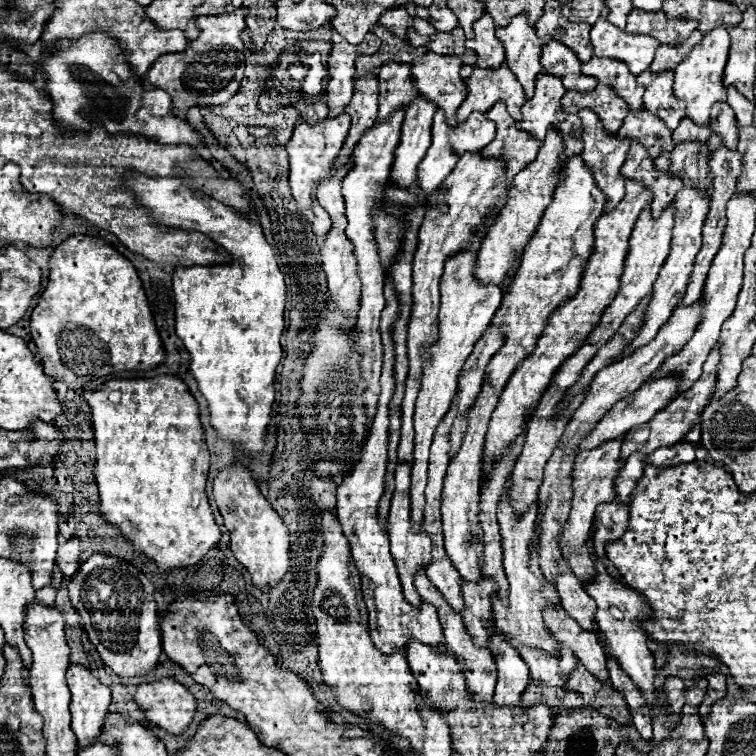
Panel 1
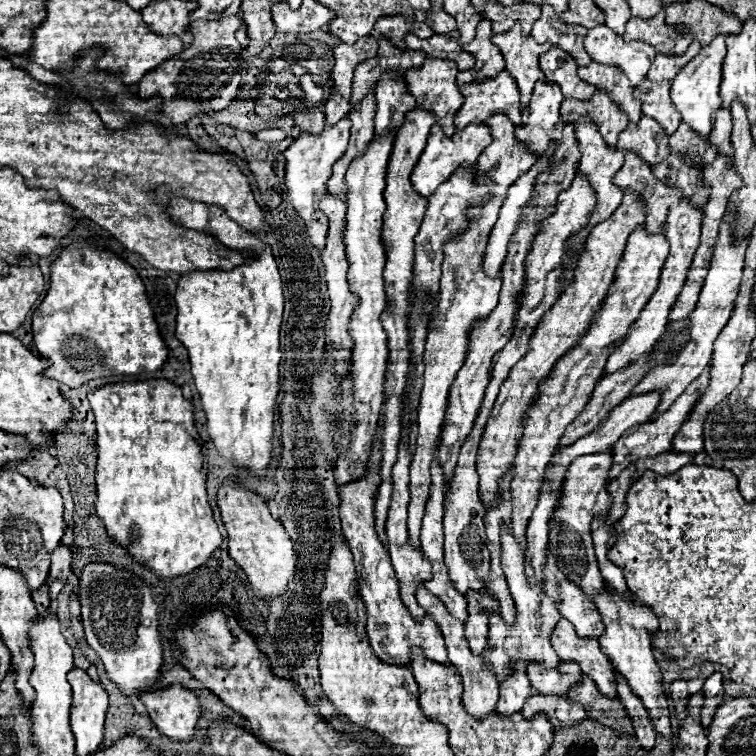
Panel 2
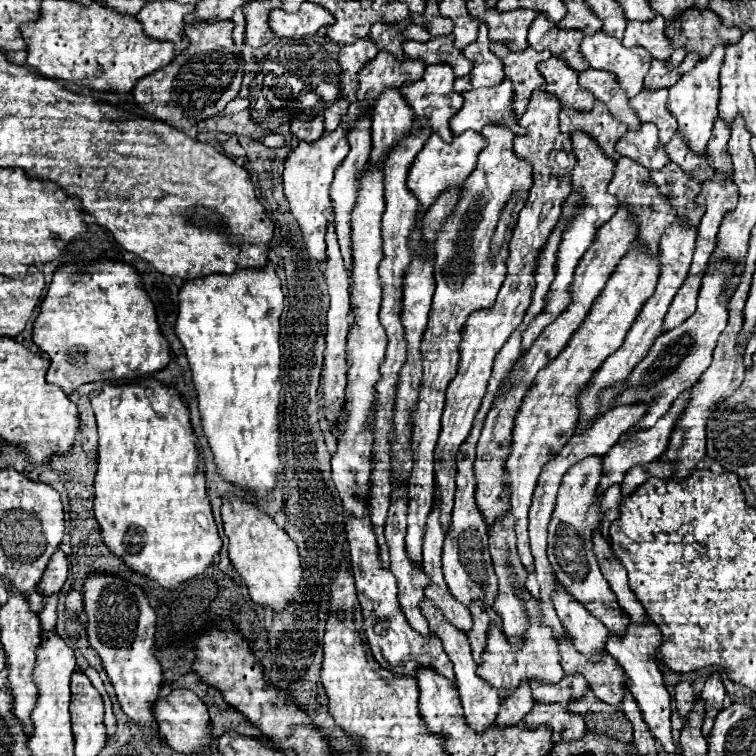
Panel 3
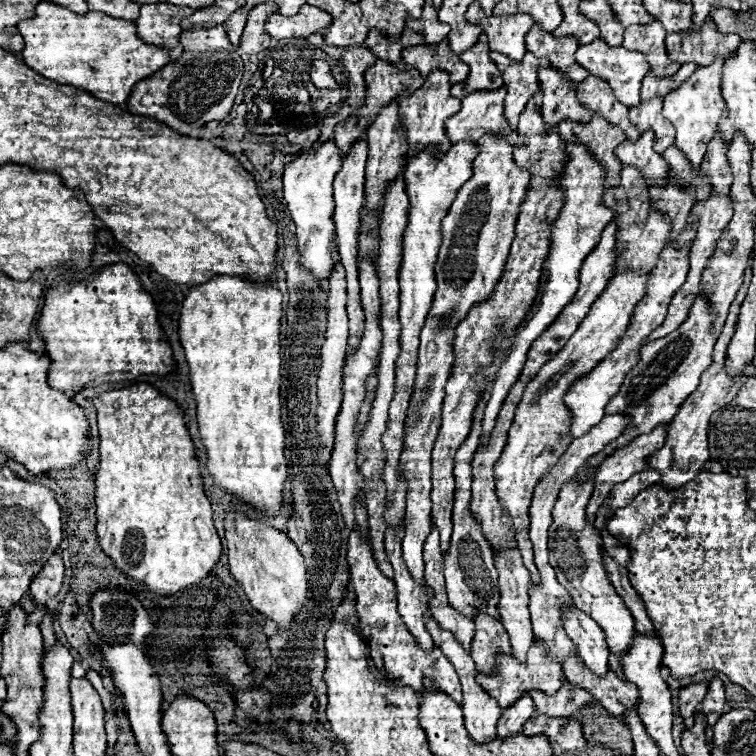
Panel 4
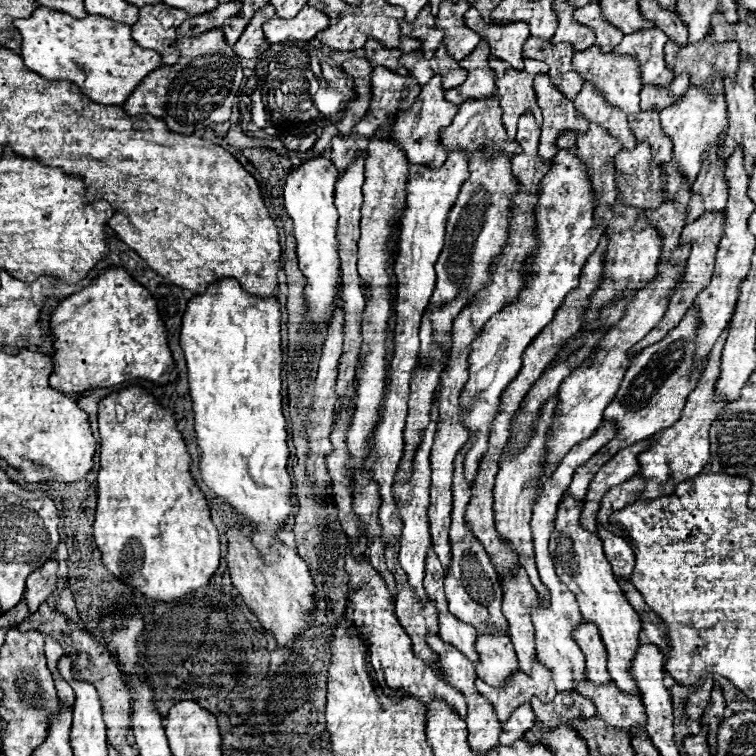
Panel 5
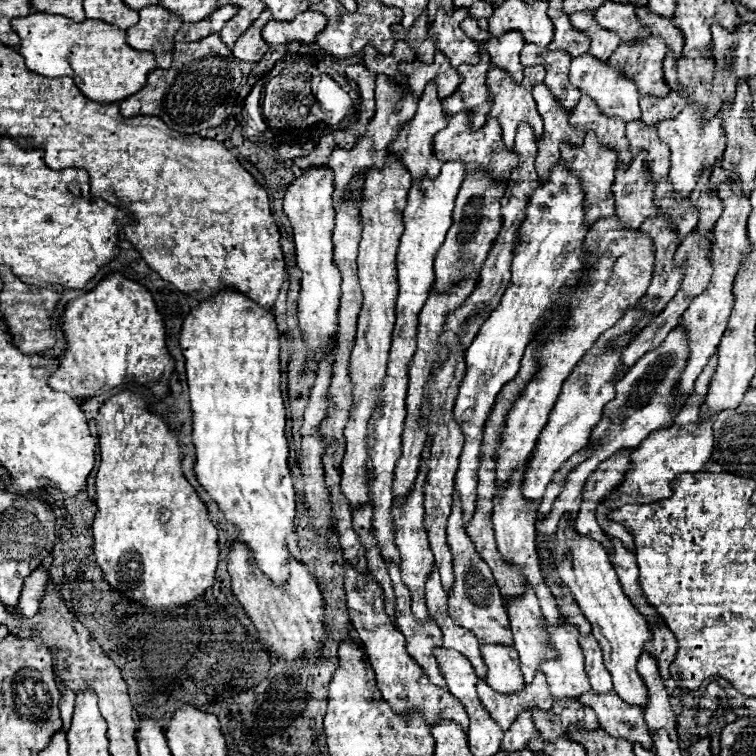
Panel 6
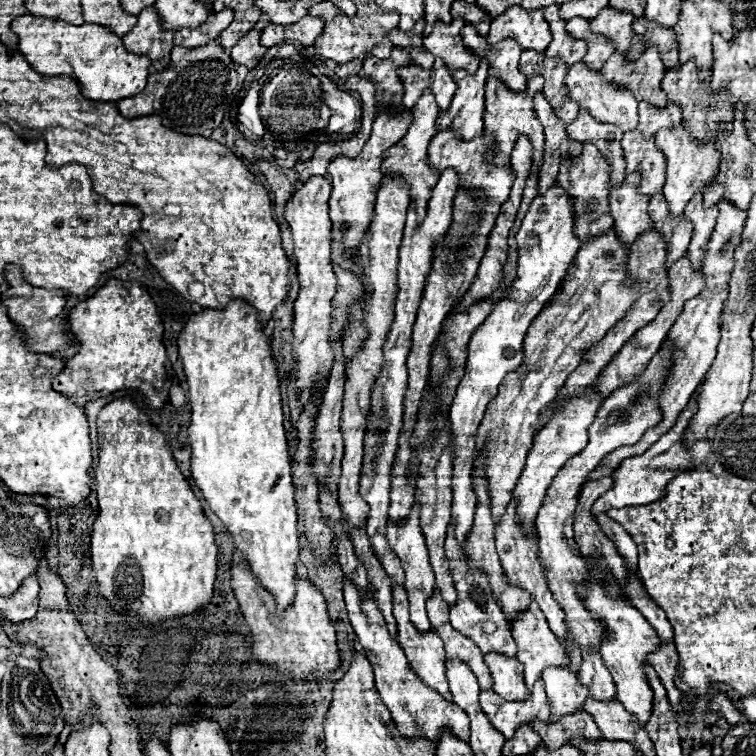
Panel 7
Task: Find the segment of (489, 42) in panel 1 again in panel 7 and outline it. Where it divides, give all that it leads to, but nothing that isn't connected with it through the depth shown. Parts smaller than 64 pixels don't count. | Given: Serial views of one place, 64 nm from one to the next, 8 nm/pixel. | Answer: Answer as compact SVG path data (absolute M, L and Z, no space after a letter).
M482 60L476 74L468 74L466 70L456 70L454 72L454 80L458 84L458 90L452 98L452 104L448 110L440 112L440 118L438 118L438 126L440 130L448 130L448 128L454 128L460 138L474 138L474 136L480 136L484 132L484 84L486 84L486 76L488 76L488 60Z

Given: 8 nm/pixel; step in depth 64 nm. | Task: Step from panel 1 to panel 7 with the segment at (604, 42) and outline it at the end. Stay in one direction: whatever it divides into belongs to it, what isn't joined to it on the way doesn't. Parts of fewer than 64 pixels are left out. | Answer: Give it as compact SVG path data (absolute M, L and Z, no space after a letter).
M578 62L576 66L570 66L566 74L566 86L570 98L574 98L580 106L588 108L590 114L600 122L612 122L622 128L622 132L628 132L638 126L638 100L630 90L612 86L608 80L604 80L600 70L588 70L586 62Z

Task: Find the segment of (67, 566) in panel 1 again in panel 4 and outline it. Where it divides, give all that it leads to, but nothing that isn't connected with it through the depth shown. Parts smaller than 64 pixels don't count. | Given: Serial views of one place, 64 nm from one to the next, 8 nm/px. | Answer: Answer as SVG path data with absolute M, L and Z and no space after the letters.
M54 554L32 580L30 596L34 598L36 604L44 604L60 592L62 582L64 582L64 562L60 554Z

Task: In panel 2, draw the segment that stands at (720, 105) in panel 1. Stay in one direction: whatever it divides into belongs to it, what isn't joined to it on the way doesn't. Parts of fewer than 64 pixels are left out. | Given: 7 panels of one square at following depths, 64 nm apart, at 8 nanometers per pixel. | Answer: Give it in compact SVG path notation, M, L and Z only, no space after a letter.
M718 108L714 114L714 124L710 132L710 142L718 146L718 152L724 156L732 156L732 114L730 110Z

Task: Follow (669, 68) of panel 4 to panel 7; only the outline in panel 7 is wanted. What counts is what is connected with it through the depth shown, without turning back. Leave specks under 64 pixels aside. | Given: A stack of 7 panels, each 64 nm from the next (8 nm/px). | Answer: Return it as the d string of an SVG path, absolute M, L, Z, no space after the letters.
M656 46L646 48L634 62L630 62L626 54L614 52L612 58L602 66L602 70L604 78L608 78L612 84L632 90L636 100L664 106L666 94L660 88L660 82L664 78L664 64Z

